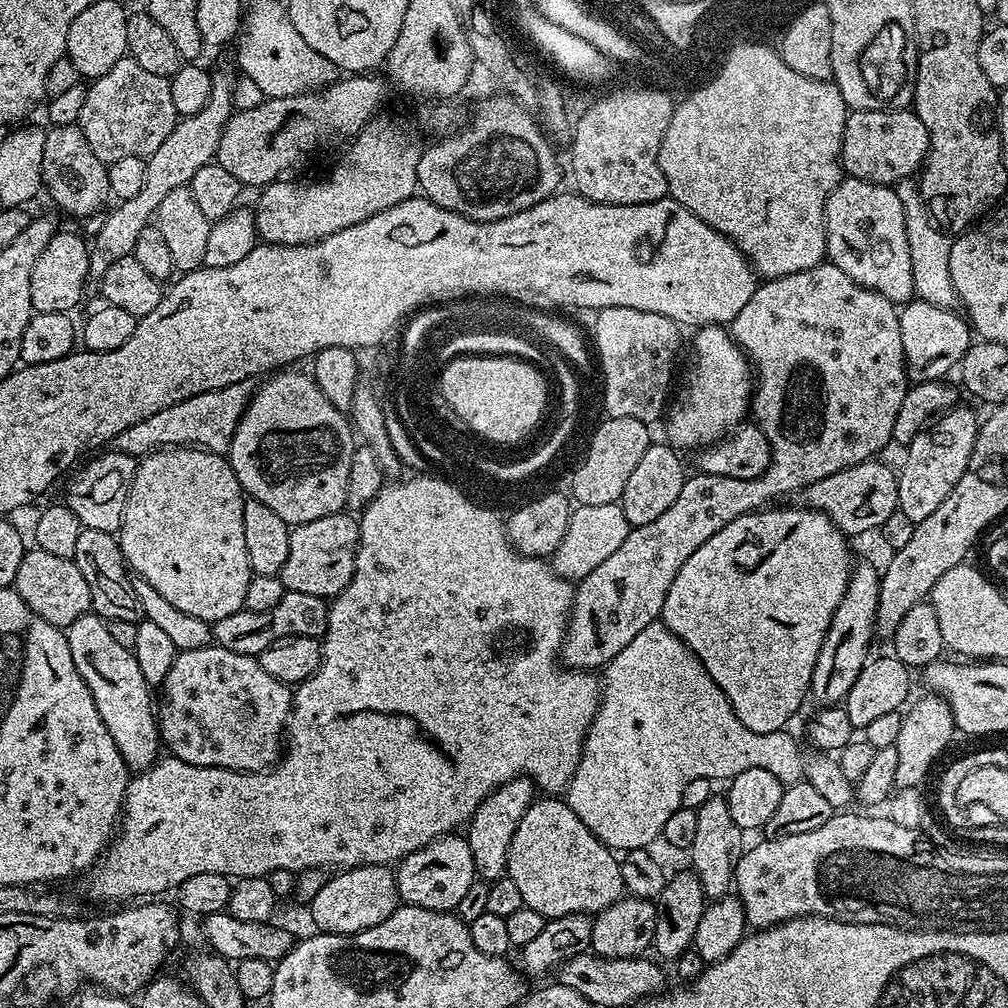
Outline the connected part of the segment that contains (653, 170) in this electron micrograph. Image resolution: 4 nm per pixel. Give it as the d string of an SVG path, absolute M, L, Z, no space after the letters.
M655 86L655 88L616 88L613 92L606 93L601 100L594 101L581 114L580 121L577 124L575 121L574 131L570 136L570 139L572 138L572 176L576 179L575 191L587 200L602 202L603 204L641 204L642 202L654 202L655 200L665 199L668 196L668 187L666 186L666 178L658 166L658 150L662 146L662 134L666 134L666 126L670 126L673 103L673 97L660 86Z

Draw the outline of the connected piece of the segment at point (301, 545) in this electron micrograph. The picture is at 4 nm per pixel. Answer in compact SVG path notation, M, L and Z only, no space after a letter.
M347 511L314 518L314 522L295 525L290 531L290 551L279 578L285 589L298 594L334 598L352 581L356 572L356 551L360 545L360 521Z

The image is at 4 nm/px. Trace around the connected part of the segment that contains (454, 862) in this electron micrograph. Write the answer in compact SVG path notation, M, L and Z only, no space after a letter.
M460 834L440 836L414 850L395 865L394 871L401 901L435 912L456 910L471 884L478 880L474 870L474 854L470 854L467 839Z

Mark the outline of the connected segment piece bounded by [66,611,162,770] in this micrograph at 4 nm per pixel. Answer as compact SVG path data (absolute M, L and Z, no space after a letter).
M90 611L78 618L66 629L70 642L70 655L74 658L74 666L78 666L78 674L82 682L86 682L86 690L90 690L90 698L94 698L94 706L98 706L98 714L102 714L102 722L106 722L106 730L110 730L110 738L114 738L114 746L128 763L129 769L143 770L155 764L162 752L160 725L157 713L154 711L154 700L150 693L150 685L142 678L142 670L138 670L136 655L132 649L122 646L110 635L108 621L103 616L97 616Z

